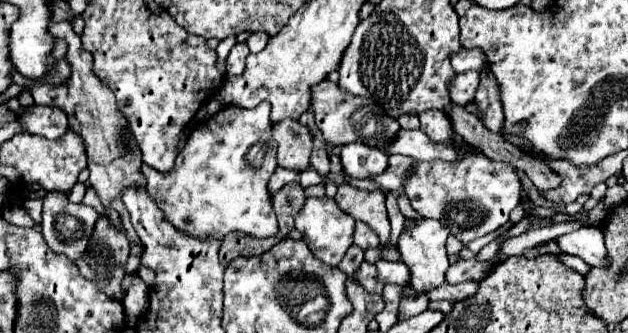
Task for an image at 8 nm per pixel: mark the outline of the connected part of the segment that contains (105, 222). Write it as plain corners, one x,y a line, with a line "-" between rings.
99,216
97,224
95,224
95,232
89,240
89,246
85,250
85,256
81,256
77,260
77,268
81,272
83,278
87,278
89,282
95,282
97,288
101,288
101,292
105,292
105,296
115,298
115,300
123,300
125,290
121,286
123,278
125,278
125,266
127,266
127,258
129,258
129,240
125,238
123,232
119,232
109,218

